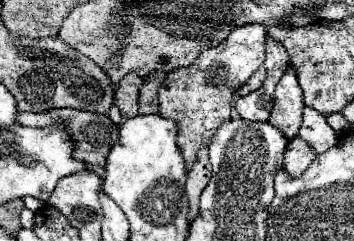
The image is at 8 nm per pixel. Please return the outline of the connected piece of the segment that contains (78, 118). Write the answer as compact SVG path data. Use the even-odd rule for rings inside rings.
M52 110L52 112L40 112L40 114L32 114L32 112L20 112L18 120L22 126L48 126L48 124L58 124L64 120L64 124L70 126L72 130L72 138L76 140L76 152L74 156L78 160L88 162L94 168L104 168L108 152L112 150L112 144L116 144L116 140L120 140L120 126L114 124L108 114L96 114L96 112L80 112L80 110Z

